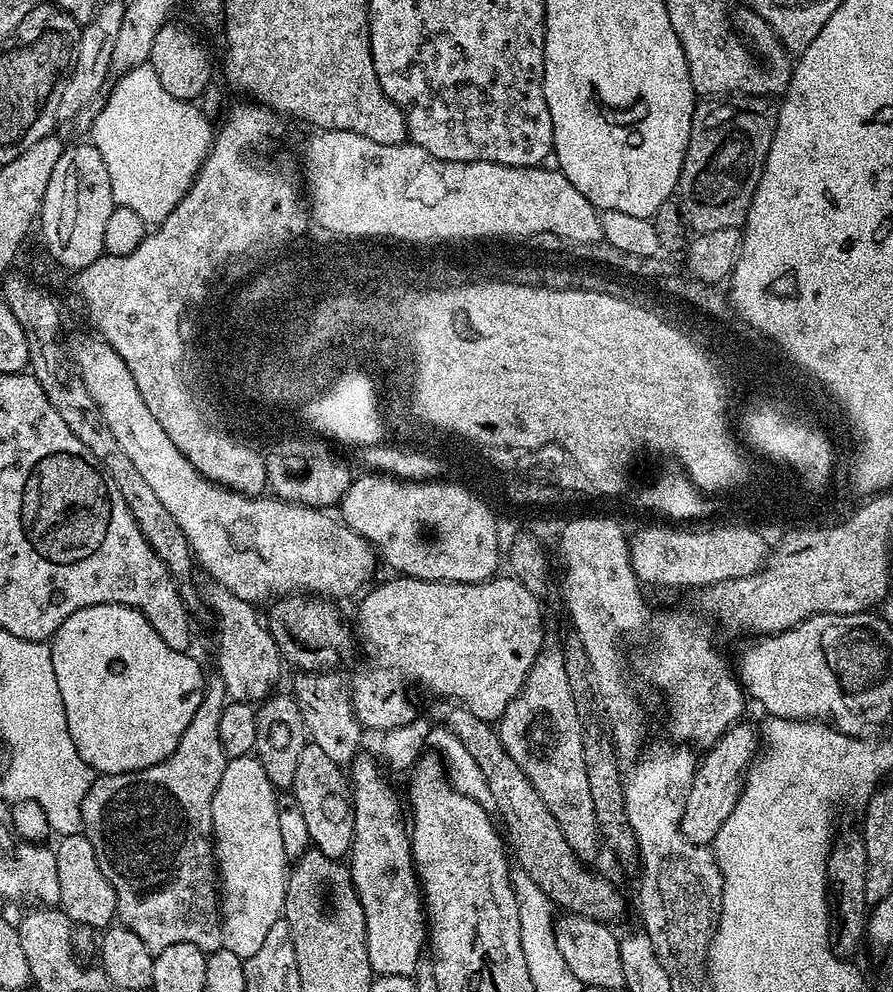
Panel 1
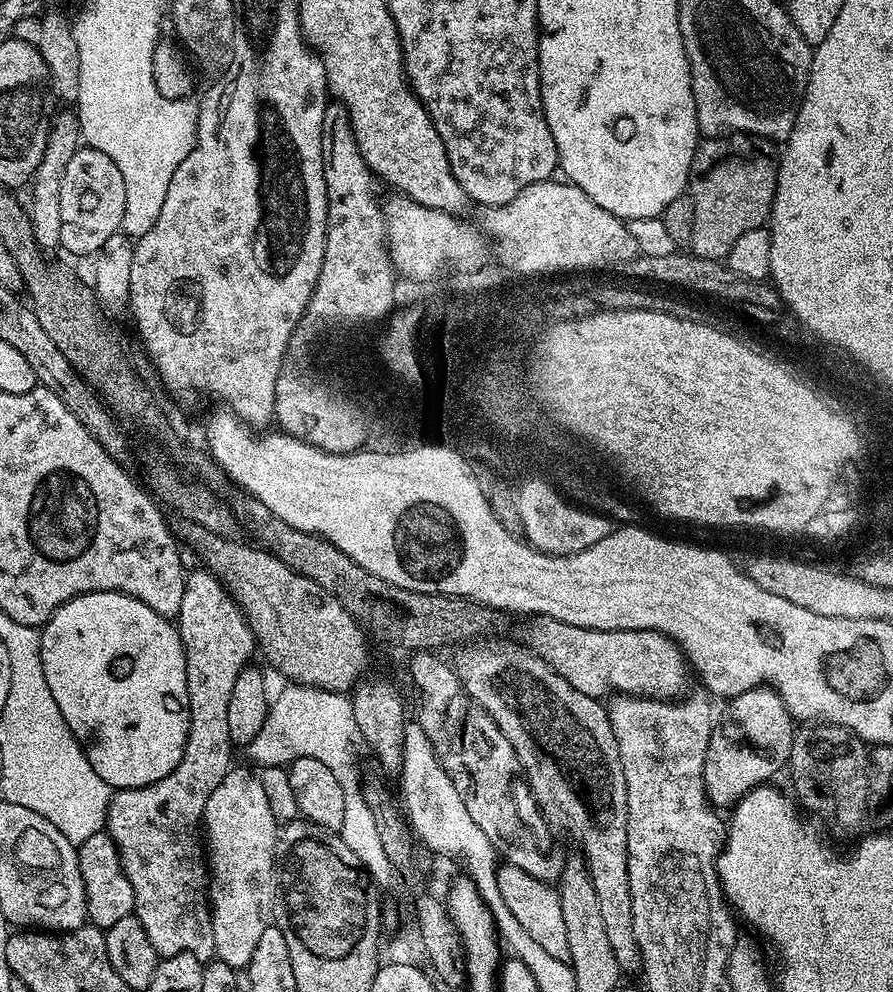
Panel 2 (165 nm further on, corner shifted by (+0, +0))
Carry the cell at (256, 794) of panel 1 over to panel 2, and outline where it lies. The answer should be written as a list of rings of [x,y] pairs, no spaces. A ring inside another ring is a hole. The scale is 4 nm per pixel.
[[[233,766],[228,769],[226,778],[214,786],[214,794],[210,794],[210,802],[206,802],[204,811],[203,835],[206,837],[206,859],[210,873],[210,907],[212,909],[212,929],[214,930],[215,959],[226,962],[226,966],[237,970],[247,969],[250,958],[254,958],[254,949],[258,947],[263,932],[273,923],[276,907],[276,842],[278,839],[278,821],[270,814],[270,805],[266,803],[266,790],[262,790],[262,782],[255,771],[247,772],[244,768]]]

